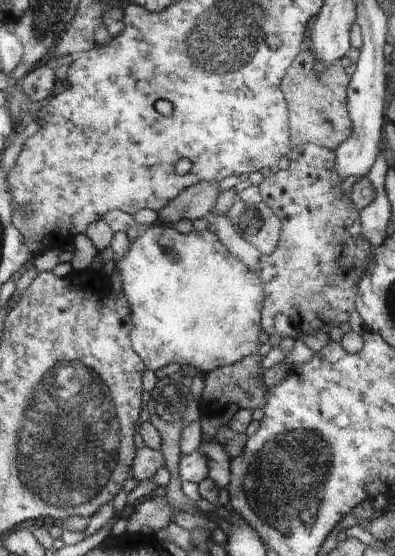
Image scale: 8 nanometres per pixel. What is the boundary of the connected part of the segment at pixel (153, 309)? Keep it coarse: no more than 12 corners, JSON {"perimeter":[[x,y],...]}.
{"perimeter":[[208,229],[116,259],[149,370],[259,348],[259,276]]}

